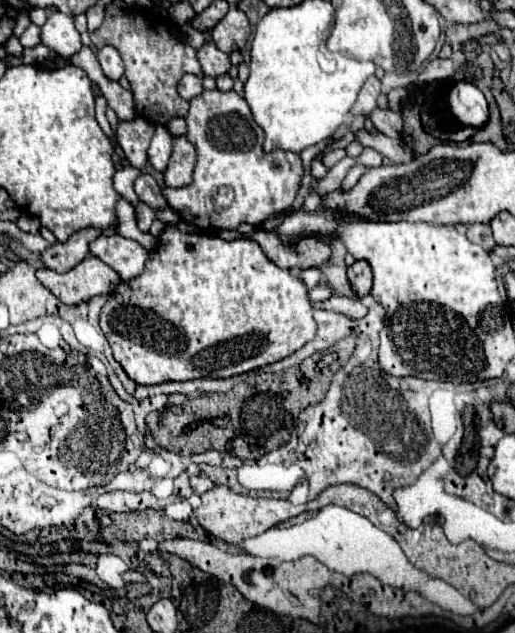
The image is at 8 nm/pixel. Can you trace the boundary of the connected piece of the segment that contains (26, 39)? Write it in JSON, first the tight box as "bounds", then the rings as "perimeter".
{"bounds":[20,24,40,48],"perimeter":[[[30,24],[30,26],[22,32],[20,42],[22,42],[22,46],[26,46],[26,48],[38,46],[38,44],[40,44],[40,28],[34,26],[34,24]]]}

